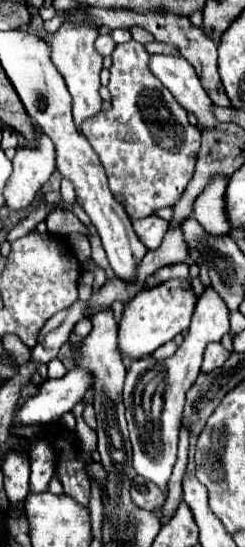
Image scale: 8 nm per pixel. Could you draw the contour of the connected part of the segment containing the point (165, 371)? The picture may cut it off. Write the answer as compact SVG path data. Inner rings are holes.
M205 288L203 296L195 306L191 328L183 344L177 348L177 352L165 360L145 356L141 360L135 360L127 370L123 402L127 408L127 422L133 444L133 468L139 476L149 478L153 484L157 484L165 494L169 492L167 482L171 478L171 470L177 460L177 442L185 392L191 388L191 384L201 372L203 352L207 344L219 342L227 330L229 330L229 308L213 288Z

